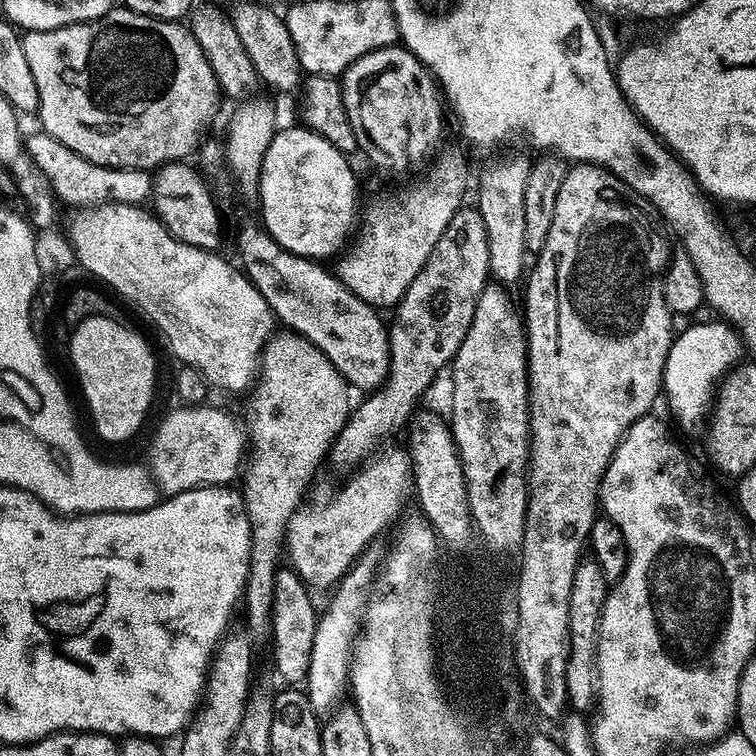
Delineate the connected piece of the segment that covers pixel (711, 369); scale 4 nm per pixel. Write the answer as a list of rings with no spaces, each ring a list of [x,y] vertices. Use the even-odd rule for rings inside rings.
[[[712,318],[709,324],[693,323],[673,339],[672,349],[668,352],[668,361],[664,367],[662,392],[665,397],[668,395],[672,412],[682,423],[692,424],[695,420],[705,419],[714,398],[714,389],[737,367],[741,359],[740,352],[742,356],[741,337],[727,323],[716,318]]]

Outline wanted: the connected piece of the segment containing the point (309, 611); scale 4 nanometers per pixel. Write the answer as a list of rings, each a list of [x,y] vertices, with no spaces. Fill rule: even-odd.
[[[284,571],[276,573],[276,589],[272,595],[270,615],[270,641],[272,640],[272,656],[276,659],[275,675],[285,685],[296,686],[299,685],[299,680],[301,683],[308,678],[318,609],[312,604],[310,591],[304,581],[291,571]]]

